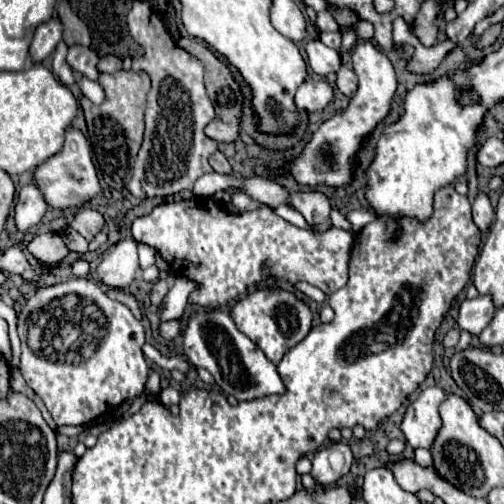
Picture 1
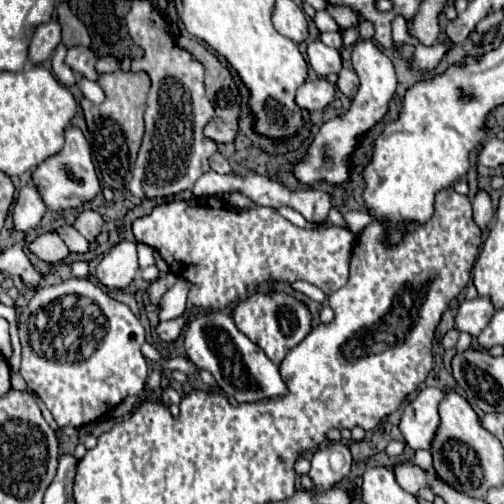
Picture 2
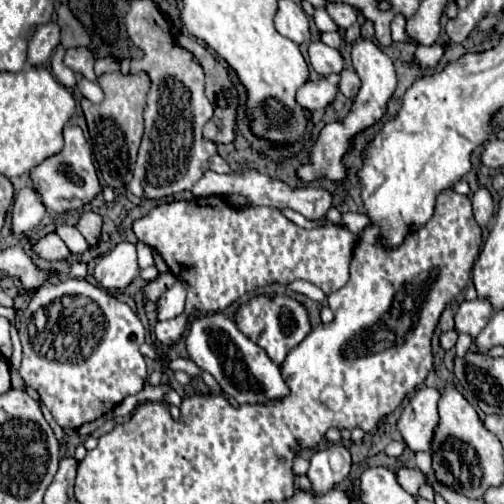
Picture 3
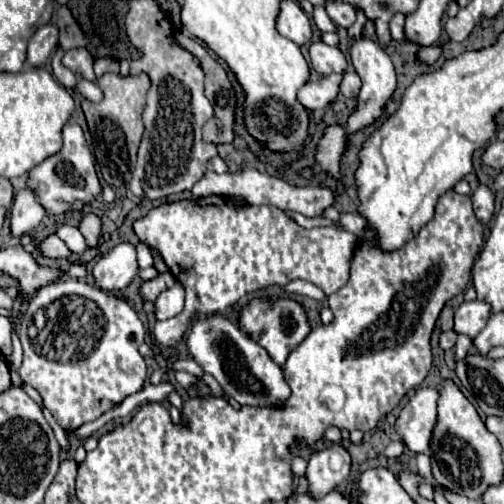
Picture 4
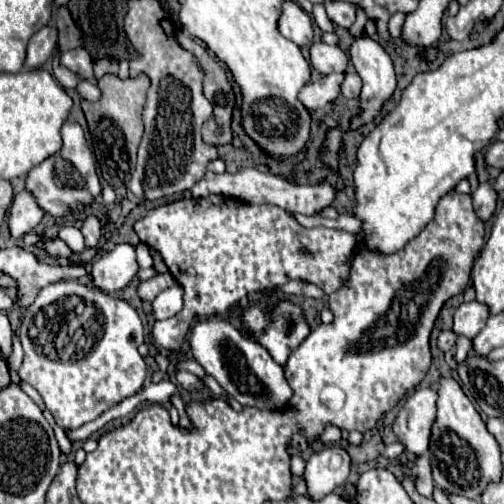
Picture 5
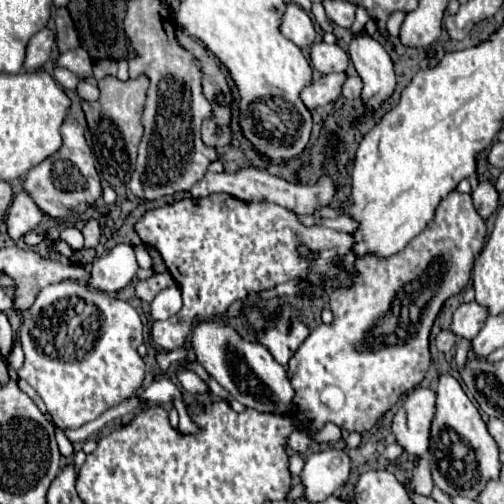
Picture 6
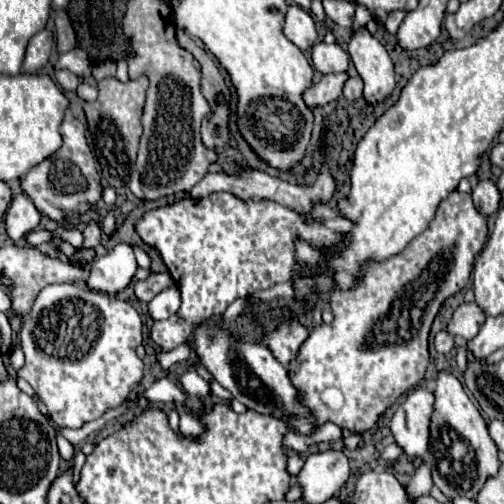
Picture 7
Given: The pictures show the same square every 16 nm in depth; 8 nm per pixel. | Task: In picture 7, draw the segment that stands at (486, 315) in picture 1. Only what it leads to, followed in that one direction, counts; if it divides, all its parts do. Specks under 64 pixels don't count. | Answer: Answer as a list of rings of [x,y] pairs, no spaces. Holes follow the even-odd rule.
[[[460,304],[448,326],[446,326],[446,332],[452,334],[454,338],[464,338],[464,340],[470,340],[472,336],[476,336],[476,332],[480,330],[480,326],[484,324],[486,320],[486,314],[482,312],[482,308],[478,304]]]

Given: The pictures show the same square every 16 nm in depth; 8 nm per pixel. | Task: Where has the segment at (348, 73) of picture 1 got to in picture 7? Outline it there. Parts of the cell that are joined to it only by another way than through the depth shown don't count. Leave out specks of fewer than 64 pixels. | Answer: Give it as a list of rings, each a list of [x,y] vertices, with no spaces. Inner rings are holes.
[[[356,74],[350,76],[350,80],[344,86],[344,98],[346,100],[362,98],[362,80],[360,80],[360,76],[356,76]]]

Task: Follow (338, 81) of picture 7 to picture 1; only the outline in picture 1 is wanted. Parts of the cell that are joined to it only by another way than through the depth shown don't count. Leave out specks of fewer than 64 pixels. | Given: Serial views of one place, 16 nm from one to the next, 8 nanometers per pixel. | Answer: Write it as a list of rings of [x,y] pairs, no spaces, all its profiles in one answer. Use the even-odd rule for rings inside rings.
[[[306,80],[296,92],[296,106],[300,110],[324,110],[334,98],[334,86],[328,80]]]

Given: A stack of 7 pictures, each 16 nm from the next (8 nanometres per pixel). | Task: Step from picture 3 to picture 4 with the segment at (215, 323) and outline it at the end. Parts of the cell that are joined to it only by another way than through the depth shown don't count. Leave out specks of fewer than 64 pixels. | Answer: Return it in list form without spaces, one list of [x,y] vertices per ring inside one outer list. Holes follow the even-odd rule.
[[[214,314],[194,320],[186,342],[192,358],[218,380],[228,396],[238,400],[242,406],[272,408],[284,404],[290,398],[292,390],[284,380],[282,366],[278,366],[260,344],[244,336],[226,316]]]

